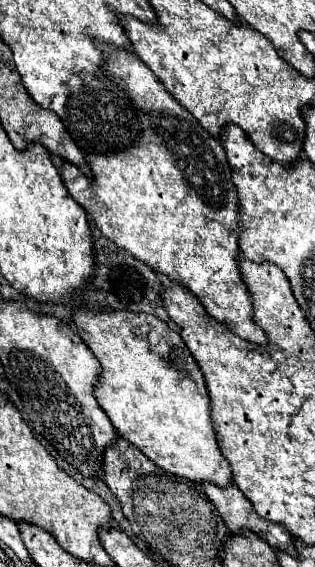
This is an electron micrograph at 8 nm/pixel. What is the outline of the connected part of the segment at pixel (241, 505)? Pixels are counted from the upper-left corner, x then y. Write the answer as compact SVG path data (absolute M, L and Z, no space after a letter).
M202 484L202 488L206 496L216 504L230 532L242 534L242 530L250 530L268 540L268 522L264 522L264 518L256 514L256 510L250 506L250 500L236 486L218 488L212 484Z

